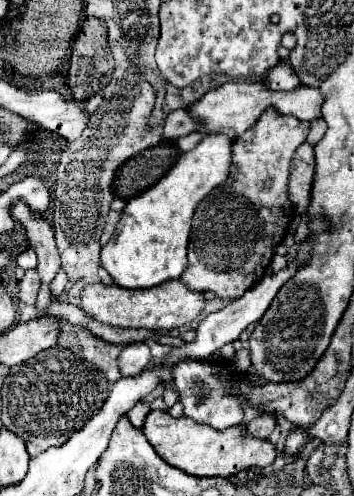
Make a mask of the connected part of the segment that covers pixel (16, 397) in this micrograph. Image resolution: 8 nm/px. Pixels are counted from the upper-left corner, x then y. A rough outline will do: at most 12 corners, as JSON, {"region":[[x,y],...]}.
{"region":[[53,346],[11,368],[1,420],[29,454],[63,446],[107,376]]}

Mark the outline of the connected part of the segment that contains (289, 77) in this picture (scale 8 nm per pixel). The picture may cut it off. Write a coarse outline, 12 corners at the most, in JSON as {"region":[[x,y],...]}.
{"region":[[277,64],[265,82],[273,90],[291,90],[299,78],[289,66]]}

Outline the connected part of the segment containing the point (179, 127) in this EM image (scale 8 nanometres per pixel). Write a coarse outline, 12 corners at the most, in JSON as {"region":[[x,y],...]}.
{"region":[[189,110],[167,116],[163,138],[197,132],[199,120]]}

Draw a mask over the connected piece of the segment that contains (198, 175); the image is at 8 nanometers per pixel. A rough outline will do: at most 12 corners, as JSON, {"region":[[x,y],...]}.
{"region":[[201,140],[131,198],[101,250],[121,288],[187,266],[195,206],[229,176],[231,140]]}

